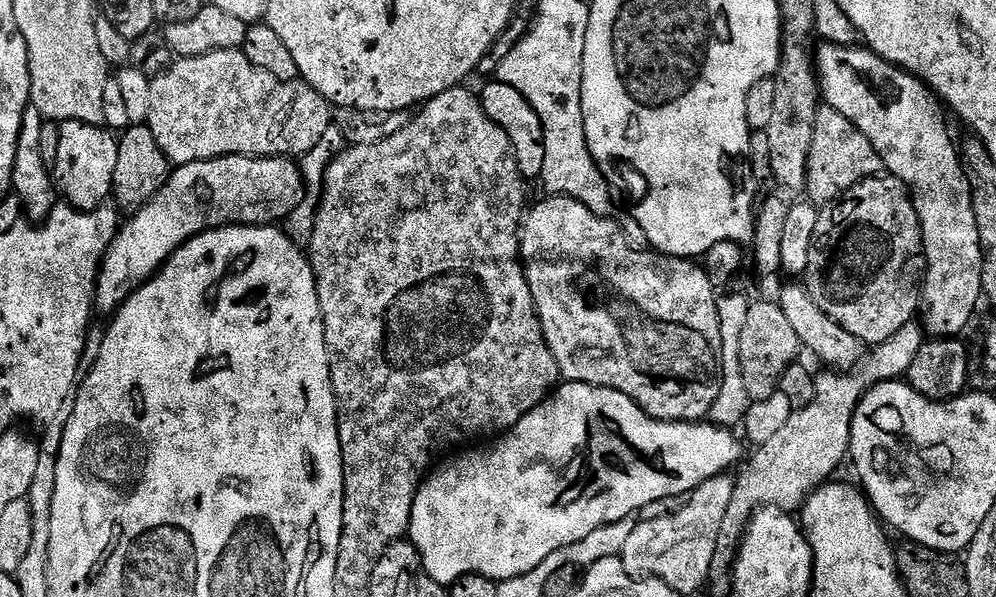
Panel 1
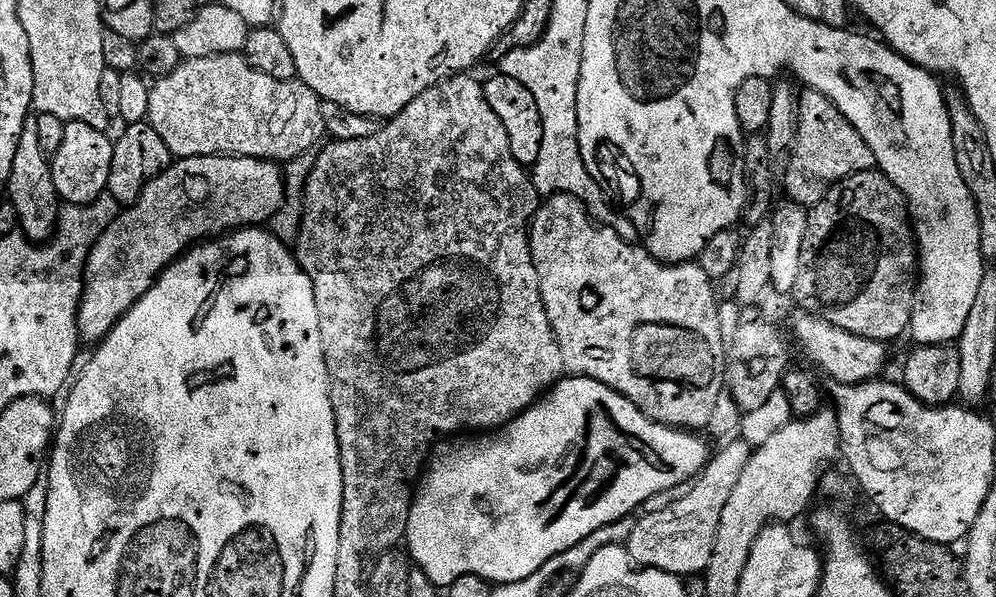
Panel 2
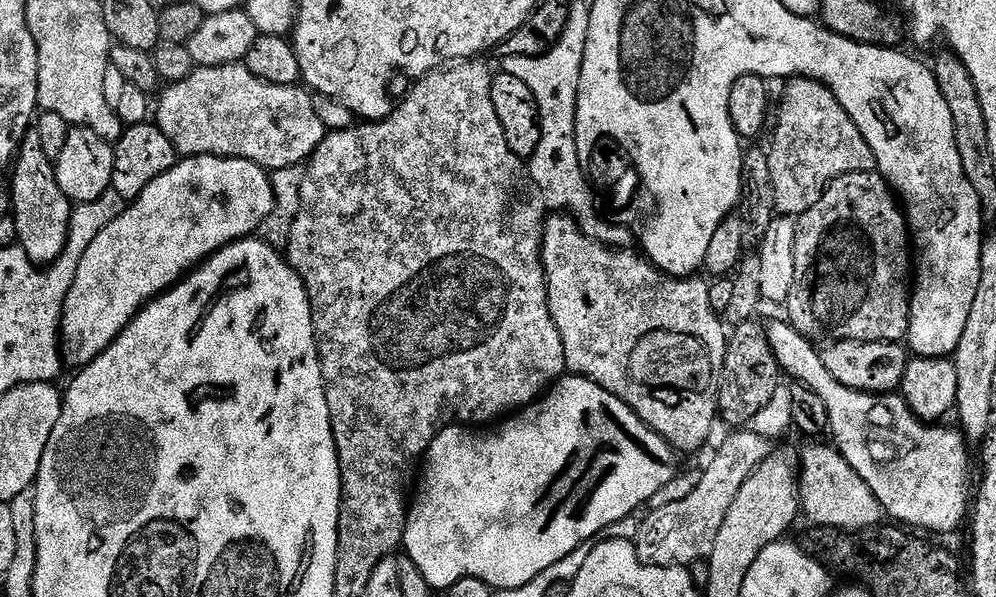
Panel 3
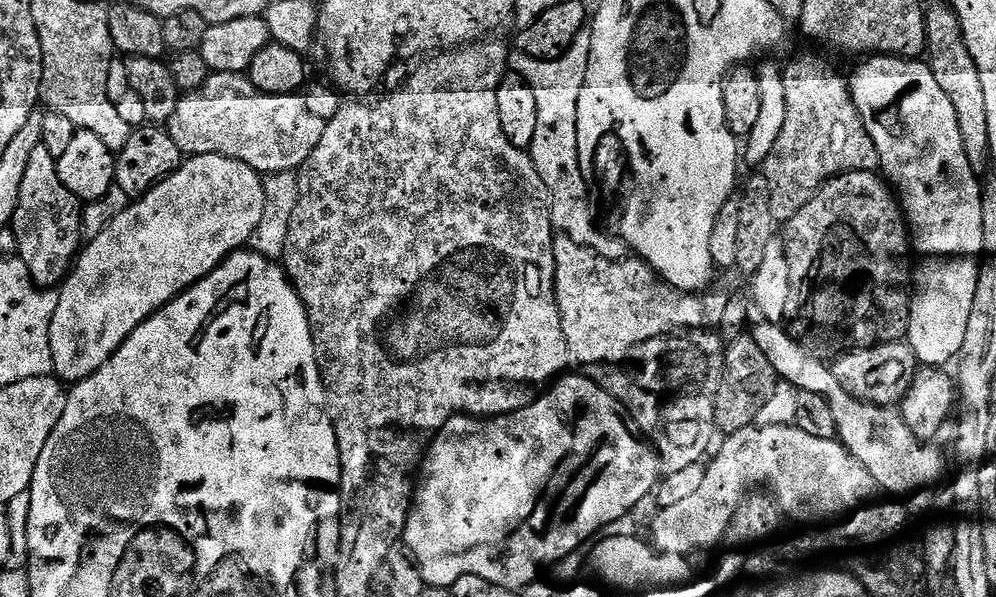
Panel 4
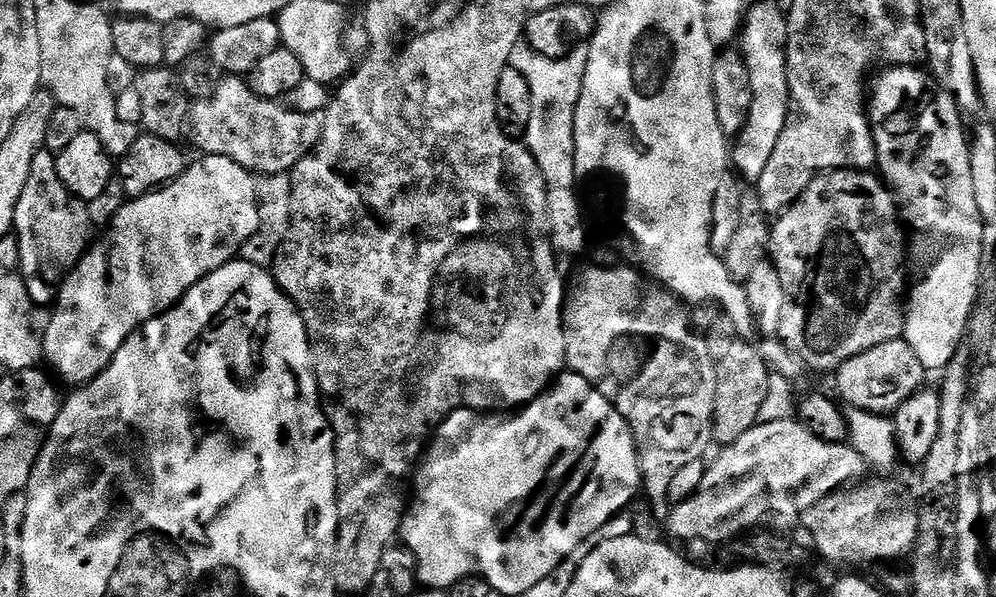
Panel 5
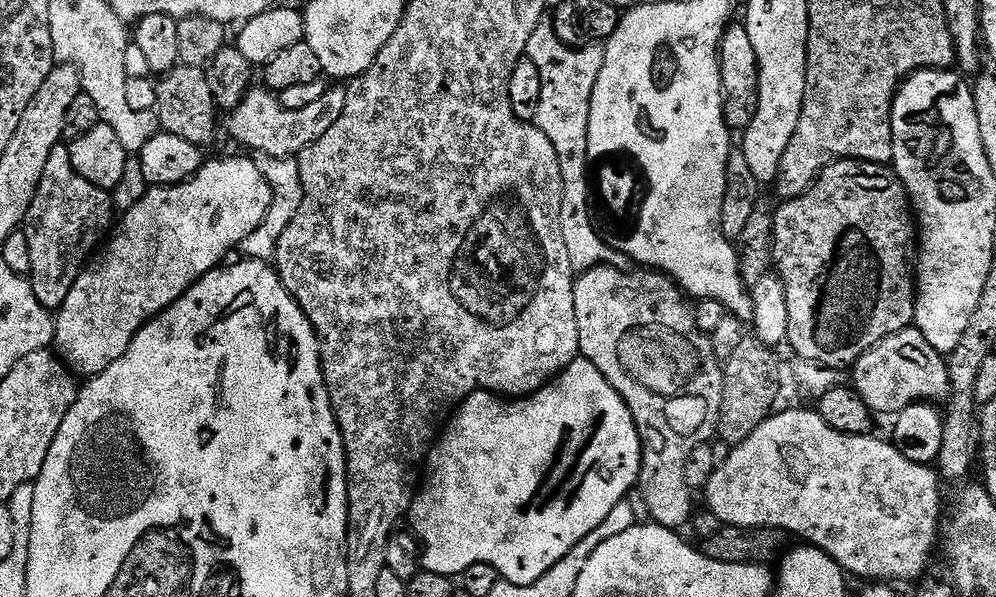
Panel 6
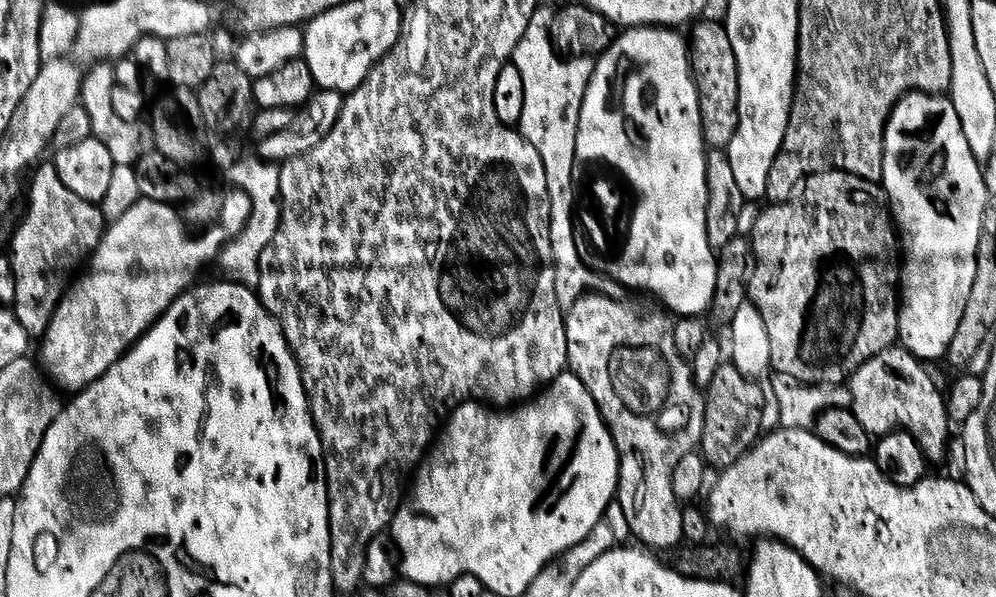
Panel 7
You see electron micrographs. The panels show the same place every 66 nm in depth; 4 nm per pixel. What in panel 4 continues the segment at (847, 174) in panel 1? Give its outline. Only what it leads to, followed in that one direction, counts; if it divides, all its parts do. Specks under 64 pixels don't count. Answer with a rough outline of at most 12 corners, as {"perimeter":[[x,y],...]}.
{"perimeter":[[816,56],[782,75],[762,165],[787,222],[832,177],[876,172],[852,89]]}

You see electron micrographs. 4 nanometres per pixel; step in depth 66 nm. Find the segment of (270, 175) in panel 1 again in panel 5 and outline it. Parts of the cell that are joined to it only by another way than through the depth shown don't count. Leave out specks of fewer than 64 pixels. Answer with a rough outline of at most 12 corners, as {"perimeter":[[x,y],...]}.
{"perimeter":[[199,157],[129,199],[58,289],[72,386],[237,259],[256,180]]}

